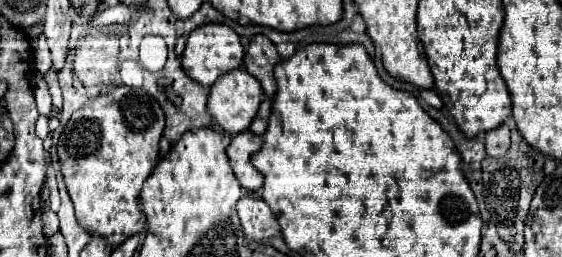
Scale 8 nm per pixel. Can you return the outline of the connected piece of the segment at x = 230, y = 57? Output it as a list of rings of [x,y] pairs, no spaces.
[[[206,24],[188,36],[186,50],[182,54],[182,68],[198,84],[202,84],[204,88],[210,88],[220,76],[242,68],[242,60],[244,60],[244,46],[240,42],[240,36],[230,26]]]

